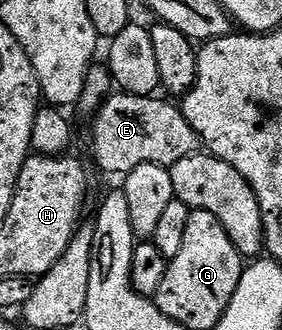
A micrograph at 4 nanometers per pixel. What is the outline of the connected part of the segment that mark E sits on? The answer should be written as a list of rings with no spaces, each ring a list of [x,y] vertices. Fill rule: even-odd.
[[[114,92],[105,99],[92,122],[93,158],[105,174],[124,176],[143,164],[174,166],[179,160],[196,154],[199,150],[195,128],[187,124],[180,105],[161,96],[144,98]]]

